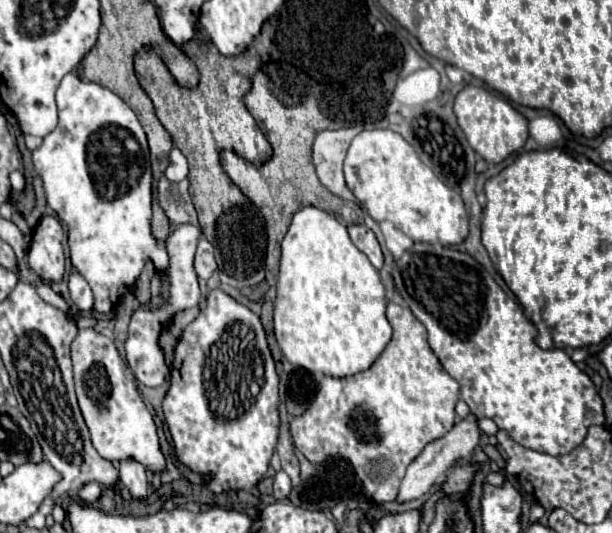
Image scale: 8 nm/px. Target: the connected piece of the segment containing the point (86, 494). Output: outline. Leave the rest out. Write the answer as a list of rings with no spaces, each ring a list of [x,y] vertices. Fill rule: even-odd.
[[[90,482],[90,484],[86,484],[86,486],[78,492],[78,496],[80,496],[82,502],[92,504],[92,502],[96,502],[96,500],[100,498],[100,486],[98,486],[96,482]]]

